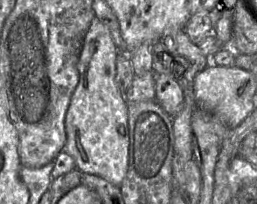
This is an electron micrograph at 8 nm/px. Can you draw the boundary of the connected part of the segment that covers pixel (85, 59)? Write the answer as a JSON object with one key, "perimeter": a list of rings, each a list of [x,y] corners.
{"perimeter":[[[94,16],[85,35],[79,55],[77,64],[79,81],[72,94],[65,115],[66,142],[62,151],[73,157],[76,169],[98,175],[120,187],[128,170],[129,130],[127,102],[124,95],[119,91],[115,81],[117,55],[118,49],[107,27]]]}

